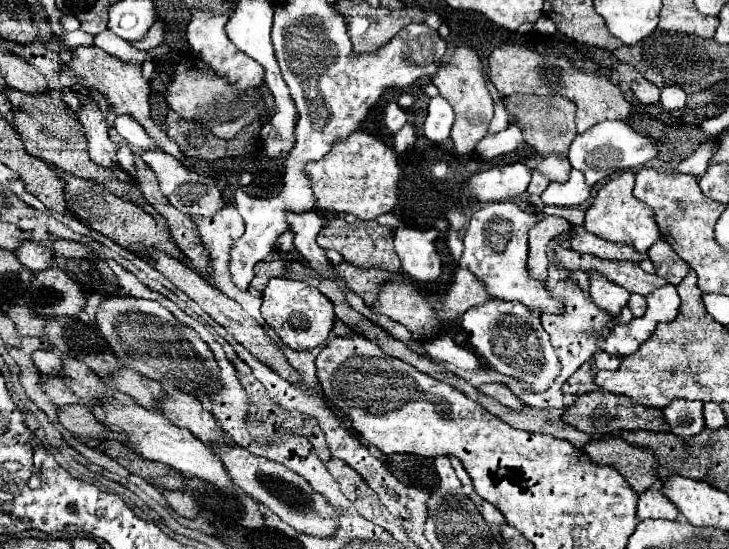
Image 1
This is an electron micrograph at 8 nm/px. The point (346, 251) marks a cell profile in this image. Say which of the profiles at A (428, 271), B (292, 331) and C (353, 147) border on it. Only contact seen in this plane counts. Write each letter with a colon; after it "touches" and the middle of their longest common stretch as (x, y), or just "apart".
A: touches (395, 251)
B: apart
C: touches (365, 220)

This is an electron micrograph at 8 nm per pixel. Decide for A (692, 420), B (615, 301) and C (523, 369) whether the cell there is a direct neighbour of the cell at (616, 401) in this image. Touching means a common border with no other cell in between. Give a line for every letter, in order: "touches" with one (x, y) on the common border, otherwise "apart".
A: touches (666, 420)
B: apart
C: apart

